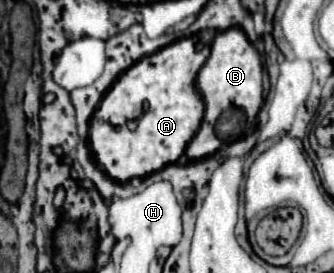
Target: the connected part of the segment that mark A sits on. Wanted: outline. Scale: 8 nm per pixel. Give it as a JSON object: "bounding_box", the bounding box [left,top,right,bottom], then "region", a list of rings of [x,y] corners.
{"bounding_box":[89,37,209,181],"region":[[[199,37],[175,41],[129,67],[103,97],[90,122],[89,145],[94,159],[115,181],[147,177],[175,163],[203,119],[203,101],[195,87],[197,73],[209,57],[209,47],[199,47]]]}

